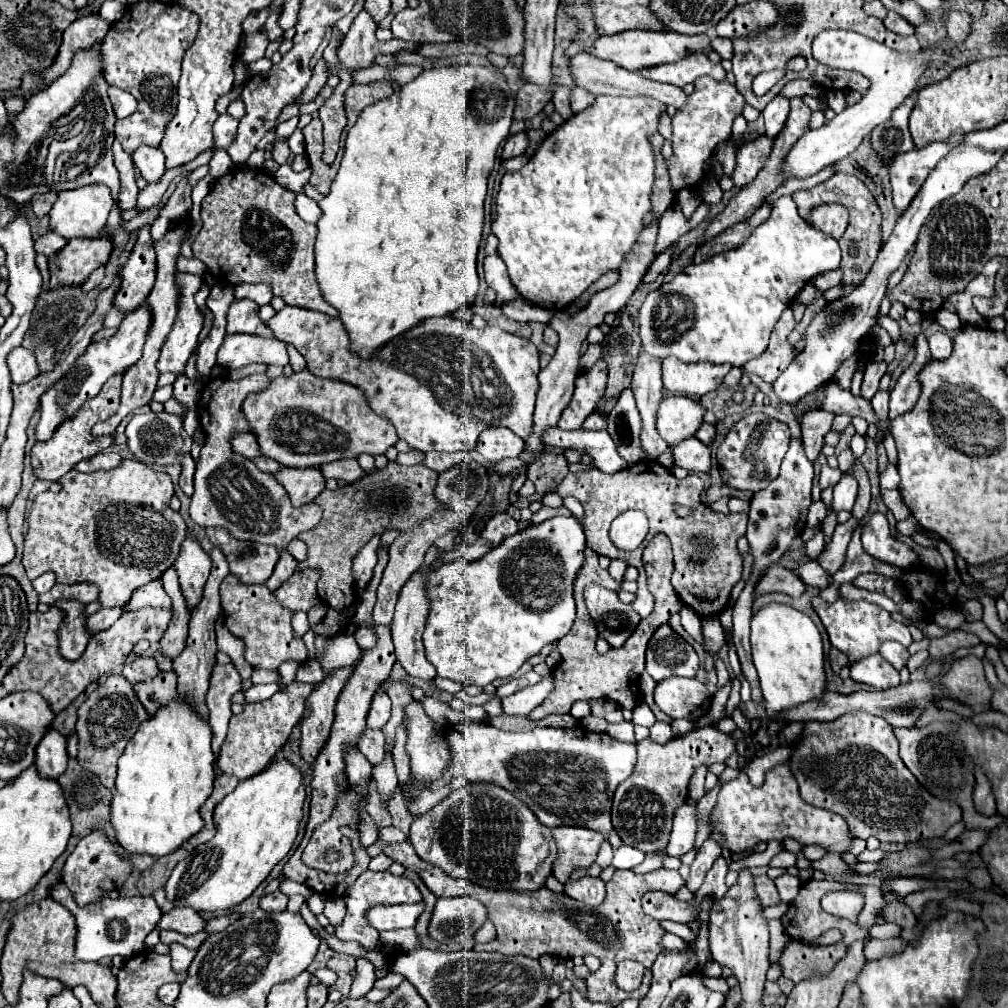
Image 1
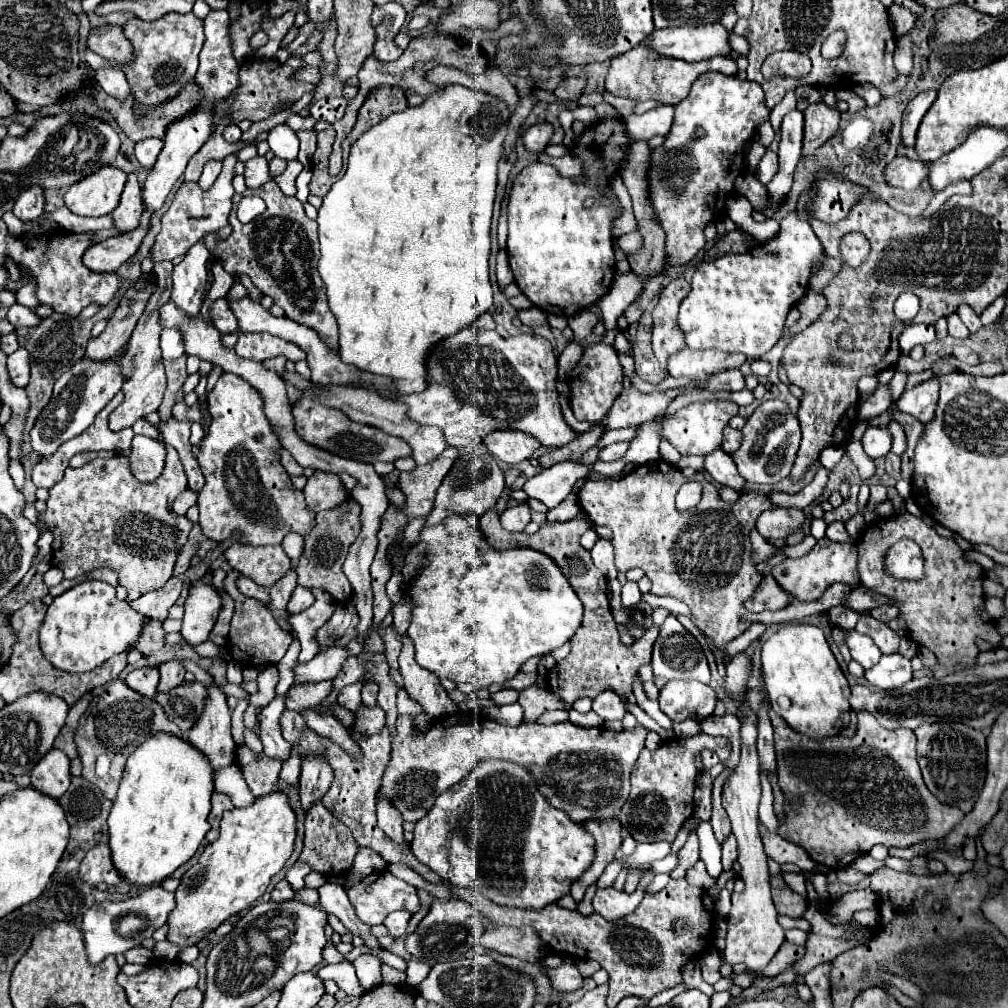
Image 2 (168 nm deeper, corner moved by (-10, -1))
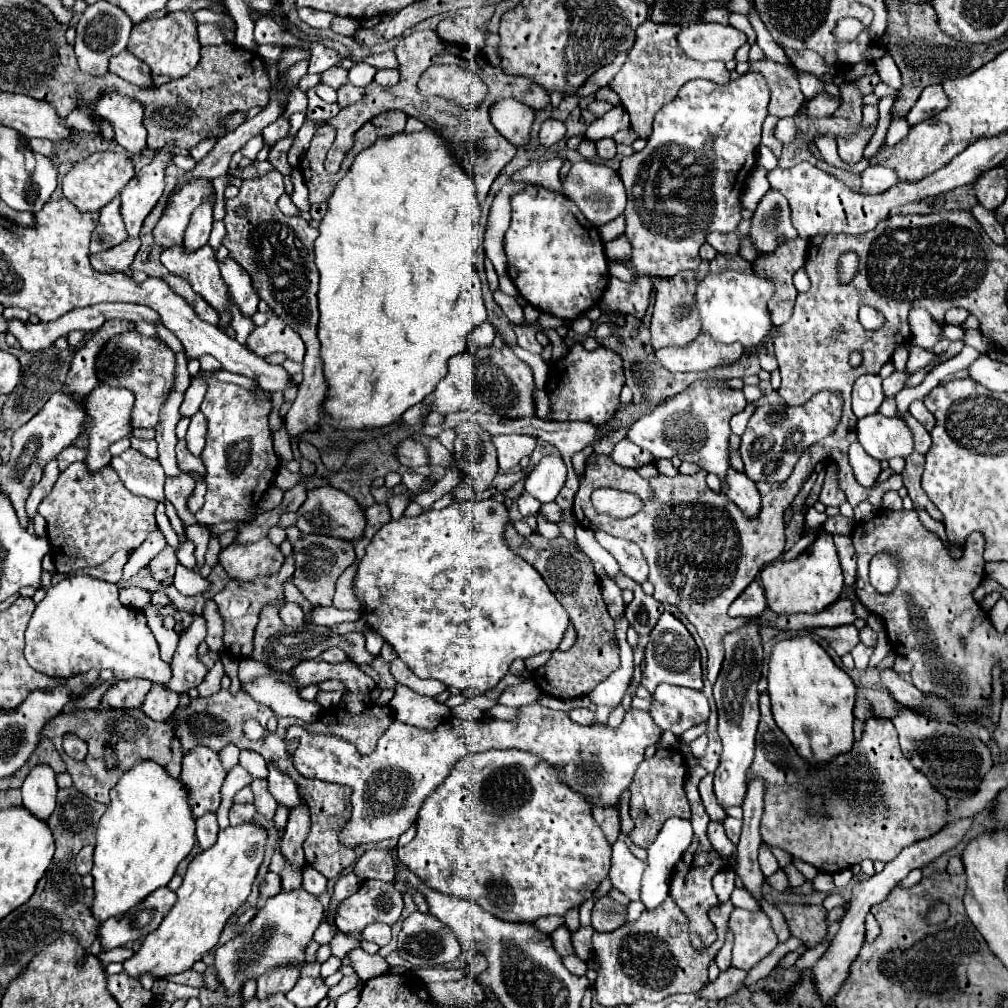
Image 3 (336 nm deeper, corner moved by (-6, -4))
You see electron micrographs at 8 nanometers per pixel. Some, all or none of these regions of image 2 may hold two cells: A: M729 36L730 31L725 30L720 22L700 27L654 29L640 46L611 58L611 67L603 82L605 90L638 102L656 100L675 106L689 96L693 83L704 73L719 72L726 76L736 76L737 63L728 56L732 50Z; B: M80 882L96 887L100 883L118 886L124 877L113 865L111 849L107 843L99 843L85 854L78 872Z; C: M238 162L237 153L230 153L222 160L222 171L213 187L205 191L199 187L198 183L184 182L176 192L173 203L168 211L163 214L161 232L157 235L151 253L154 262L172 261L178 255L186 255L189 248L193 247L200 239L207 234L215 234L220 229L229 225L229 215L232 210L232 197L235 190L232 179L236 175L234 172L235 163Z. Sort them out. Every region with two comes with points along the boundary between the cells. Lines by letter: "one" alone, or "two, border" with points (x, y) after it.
A: two, border (641, 45), (663, 57), (677, 58), (687, 62), (703, 61), (718, 55), (727, 56)
B: one
C: one

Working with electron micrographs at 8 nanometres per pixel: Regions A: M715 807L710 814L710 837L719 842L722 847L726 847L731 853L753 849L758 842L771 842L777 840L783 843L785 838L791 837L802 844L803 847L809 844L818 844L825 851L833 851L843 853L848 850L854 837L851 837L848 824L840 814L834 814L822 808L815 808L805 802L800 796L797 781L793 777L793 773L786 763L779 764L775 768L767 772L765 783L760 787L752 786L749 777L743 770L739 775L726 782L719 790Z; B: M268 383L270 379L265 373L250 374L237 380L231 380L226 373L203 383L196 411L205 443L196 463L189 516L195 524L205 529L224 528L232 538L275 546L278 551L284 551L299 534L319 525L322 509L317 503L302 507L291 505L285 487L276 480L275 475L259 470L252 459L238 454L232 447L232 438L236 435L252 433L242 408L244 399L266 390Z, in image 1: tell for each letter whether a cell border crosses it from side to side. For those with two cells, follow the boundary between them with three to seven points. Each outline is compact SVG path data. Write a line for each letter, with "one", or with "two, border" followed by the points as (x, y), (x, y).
A: one
B: one

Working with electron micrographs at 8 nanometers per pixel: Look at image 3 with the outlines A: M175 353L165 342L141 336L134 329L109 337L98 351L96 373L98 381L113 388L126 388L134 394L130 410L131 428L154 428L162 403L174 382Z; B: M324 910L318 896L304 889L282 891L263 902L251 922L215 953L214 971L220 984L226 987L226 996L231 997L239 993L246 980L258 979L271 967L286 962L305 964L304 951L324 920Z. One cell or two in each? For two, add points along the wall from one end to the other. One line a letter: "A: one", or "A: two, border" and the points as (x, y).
A: one
B: one

